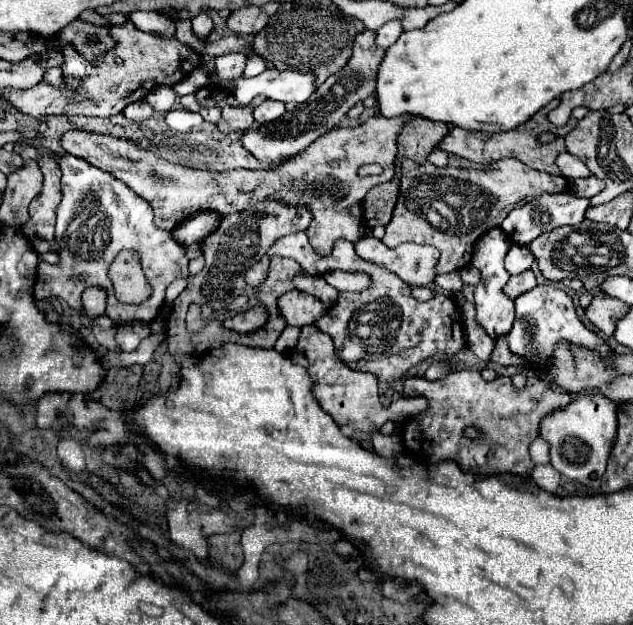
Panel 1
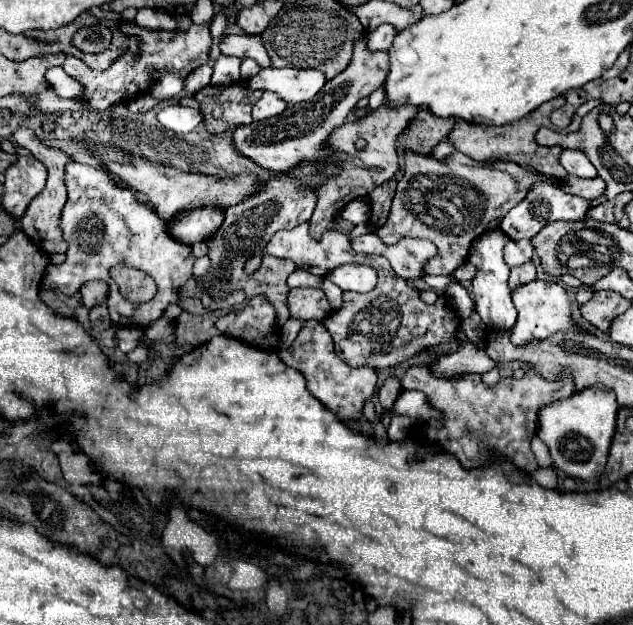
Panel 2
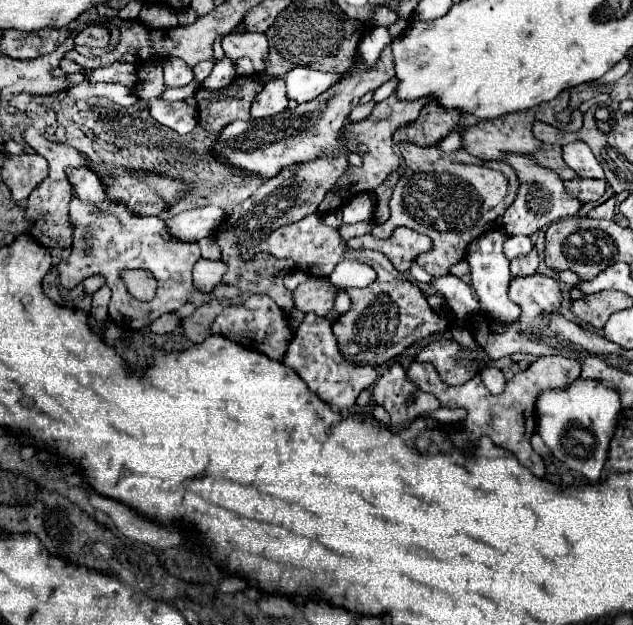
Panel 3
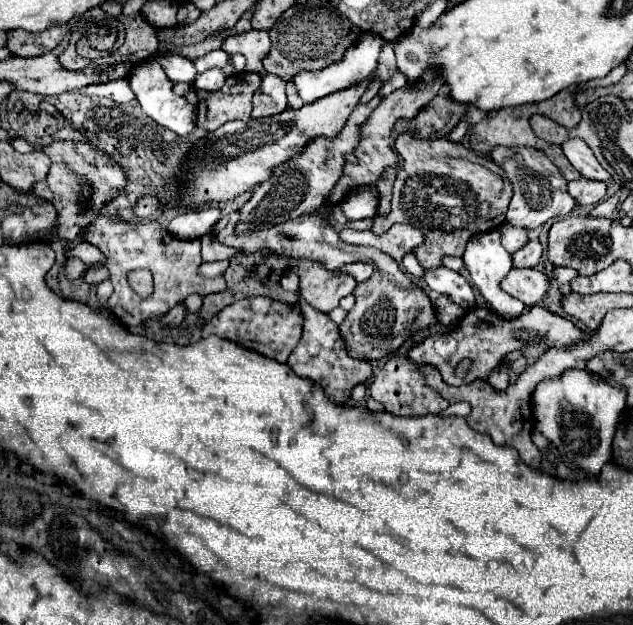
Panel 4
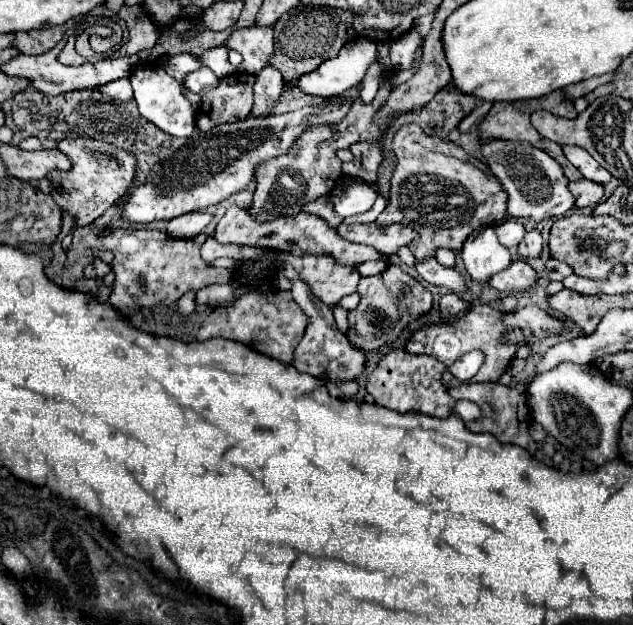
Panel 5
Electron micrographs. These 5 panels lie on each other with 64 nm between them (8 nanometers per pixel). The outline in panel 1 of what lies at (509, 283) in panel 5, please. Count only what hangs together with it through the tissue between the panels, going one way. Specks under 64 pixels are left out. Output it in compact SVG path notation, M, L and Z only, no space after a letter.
M552 284L536 286L534 290L516 298L516 320L506 338L508 338L510 352L516 356L522 356L526 360L526 368L532 368L536 378L540 378L540 380L546 380L546 374L542 370L554 358L556 344L560 340L566 340L568 344L578 346L578 348L600 352L600 356L604 356L604 358L612 356L612 348L580 322L580 318L576 316L572 298L564 290L554 288Z

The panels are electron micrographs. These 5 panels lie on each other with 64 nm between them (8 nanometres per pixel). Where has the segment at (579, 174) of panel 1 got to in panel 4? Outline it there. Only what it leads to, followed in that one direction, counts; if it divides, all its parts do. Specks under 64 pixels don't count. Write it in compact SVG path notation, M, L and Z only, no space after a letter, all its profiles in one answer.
M572 138L568 142L562 144L564 156L570 160L570 164L584 176L584 178L592 178L592 180L600 180L610 184L612 178L608 176L608 172L598 164L596 156L592 154L592 150L588 148L588 144L580 138Z

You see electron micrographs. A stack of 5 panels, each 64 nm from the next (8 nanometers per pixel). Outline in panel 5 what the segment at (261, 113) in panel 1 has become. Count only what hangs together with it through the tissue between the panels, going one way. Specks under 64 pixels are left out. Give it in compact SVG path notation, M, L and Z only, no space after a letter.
M262 68L256 74L256 84L254 84L254 108L252 116L268 116L272 108L278 104L280 94L284 88L284 78L276 68Z

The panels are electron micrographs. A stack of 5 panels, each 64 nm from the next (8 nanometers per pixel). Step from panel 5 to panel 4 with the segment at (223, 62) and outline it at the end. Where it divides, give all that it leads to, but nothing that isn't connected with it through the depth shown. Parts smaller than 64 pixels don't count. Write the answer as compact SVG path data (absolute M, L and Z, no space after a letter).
M212 50L206 56L196 58L194 60L194 66L196 66L198 74L202 74L202 72L206 72L210 68L216 68L216 66L218 68L224 68L224 72L228 72L228 74L234 74L236 72L234 66L232 66L232 62L230 62L230 56L224 50Z

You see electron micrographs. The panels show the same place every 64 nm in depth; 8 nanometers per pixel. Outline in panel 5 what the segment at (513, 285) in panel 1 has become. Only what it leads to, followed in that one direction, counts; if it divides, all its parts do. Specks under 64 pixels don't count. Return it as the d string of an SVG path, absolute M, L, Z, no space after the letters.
M532 230L524 236L522 244L518 246L518 258L526 260L526 258L538 258L542 252L542 236L538 230Z

